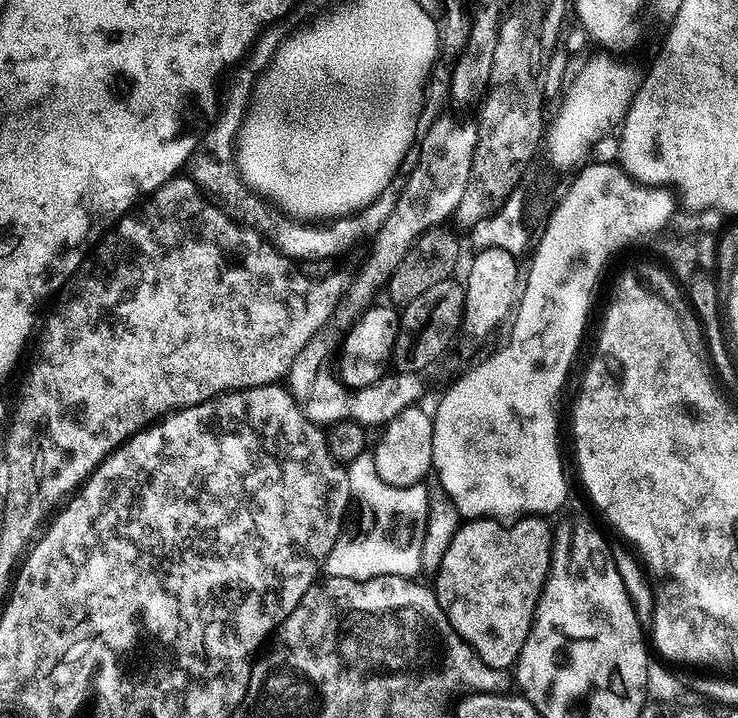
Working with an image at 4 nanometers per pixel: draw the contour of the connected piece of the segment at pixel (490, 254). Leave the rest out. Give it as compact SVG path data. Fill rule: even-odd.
M481 248L472 256L468 277L463 281L464 309L458 331L461 337L484 340L504 319L507 321L513 315L522 288L522 268L516 264L517 257L502 249Z

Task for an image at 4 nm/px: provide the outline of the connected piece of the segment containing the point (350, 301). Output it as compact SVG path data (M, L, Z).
M440 116L428 129L423 129L418 144L420 157L408 176L408 181L400 188L386 222L371 239L372 250L368 254L360 273L354 276L348 287L348 293L340 303L331 323L351 325L352 321L377 299L376 291L387 285L388 279L398 270L398 262L406 258L410 246L426 230L441 227L456 214L458 202L462 202L462 193L470 179L470 166L474 162L474 150L478 142L479 127L468 120L459 120L456 116Z

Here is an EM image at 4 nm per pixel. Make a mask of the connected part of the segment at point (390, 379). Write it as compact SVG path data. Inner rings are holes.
M323 335L310 338L302 346L302 354L294 358L286 377L286 387L300 403L300 408L316 424L331 426L339 420L353 420L363 424L365 429L379 429L389 424L402 410L417 407L424 396L424 376L418 372L396 372L381 376L377 384L365 388L346 388L328 370L328 344Z

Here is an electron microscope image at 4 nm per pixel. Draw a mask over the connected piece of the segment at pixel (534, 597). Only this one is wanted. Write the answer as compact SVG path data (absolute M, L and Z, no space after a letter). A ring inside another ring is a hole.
M525 514L513 519L507 528L504 525L507 523L496 518L472 518L457 527L446 554L442 554L440 569L434 573L436 601L448 625L486 666L511 669L530 634L540 595L552 571L554 532L548 529L548 522L539 516Z

